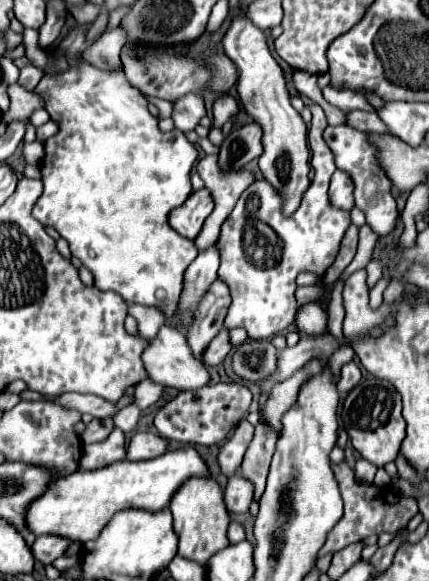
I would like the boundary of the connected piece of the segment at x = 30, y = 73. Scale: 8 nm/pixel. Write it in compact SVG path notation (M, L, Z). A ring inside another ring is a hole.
M26 66L20 69L18 84L23 86L28 91L33 91L41 80L43 73L32 66Z

